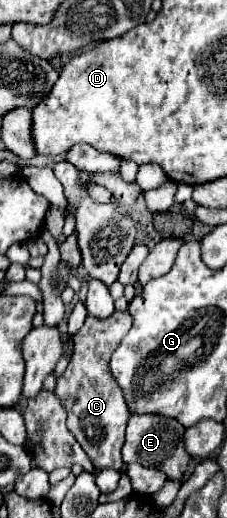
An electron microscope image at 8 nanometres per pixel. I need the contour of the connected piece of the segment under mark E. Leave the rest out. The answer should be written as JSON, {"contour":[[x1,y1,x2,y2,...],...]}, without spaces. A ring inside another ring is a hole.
{"contour":[[131,415,123,445,123,461,125,463,143,463,145,467,159,467,167,473,169,479,179,481,187,471,189,453,185,451,185,427,171,417,161,415]]}

